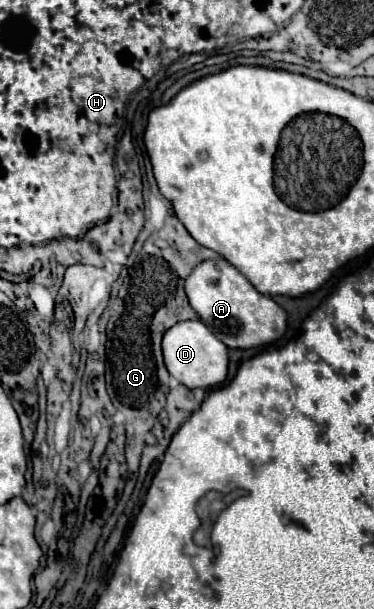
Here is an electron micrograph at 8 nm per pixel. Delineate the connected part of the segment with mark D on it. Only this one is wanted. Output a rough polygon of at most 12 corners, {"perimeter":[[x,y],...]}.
{"perimeter":[[199,321],[165,331],[163,361],[189,389],[227,379],[227,347]]}

